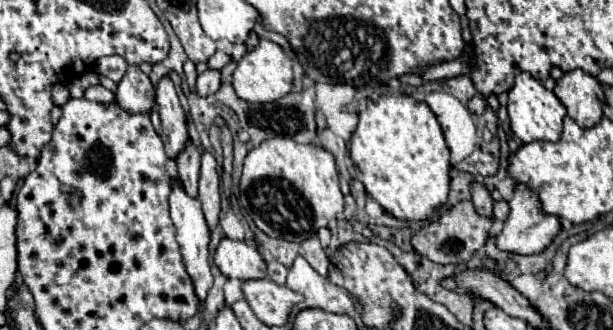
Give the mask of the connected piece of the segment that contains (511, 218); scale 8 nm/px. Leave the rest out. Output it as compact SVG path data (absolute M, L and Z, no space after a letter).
M518 183L514 187L514 197L510 199L510 215L504 221L504 229L496 237L496 241L498 241L498 247L504 249L504 251L532 255L532 253L544 251L550 245L550 241L558 235L560 229L562 229L560 219L556 215L550 215L550 213L542 211L542 203L540 203L540 197L538 197L536 189L532 189L524 183Z

